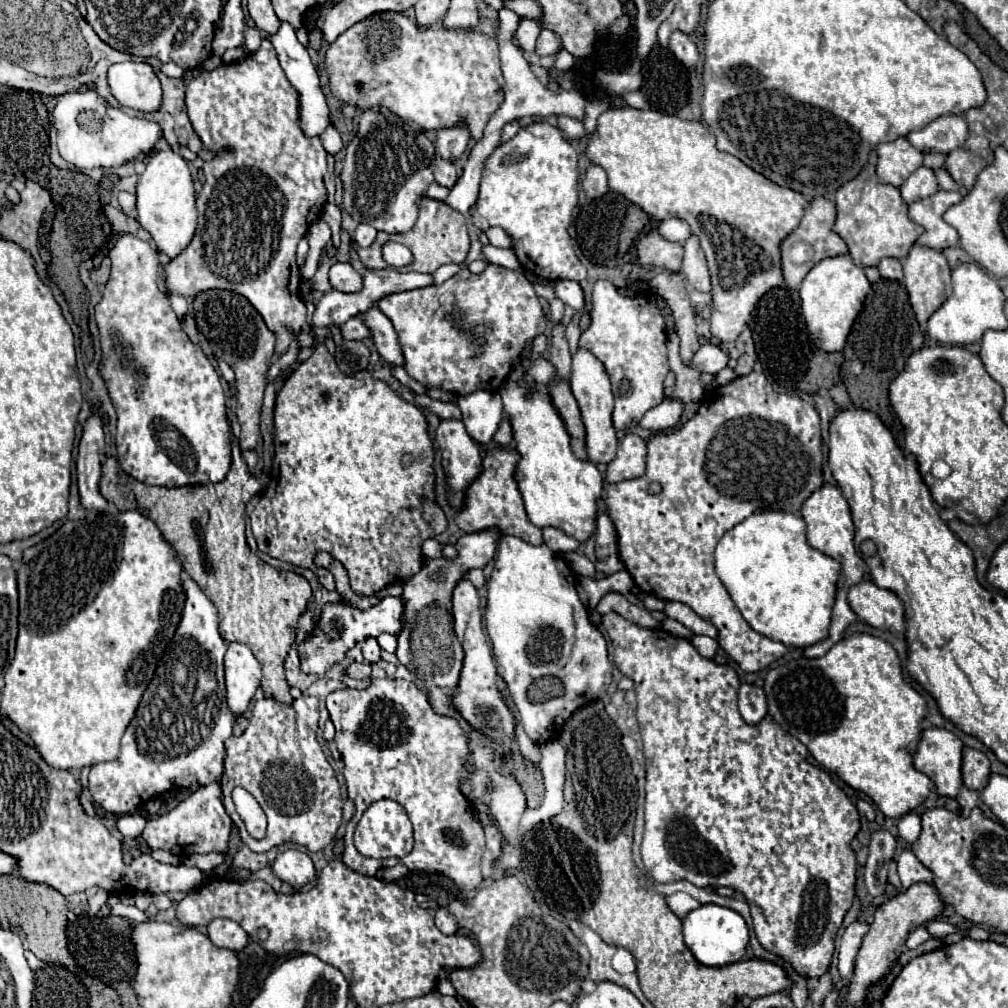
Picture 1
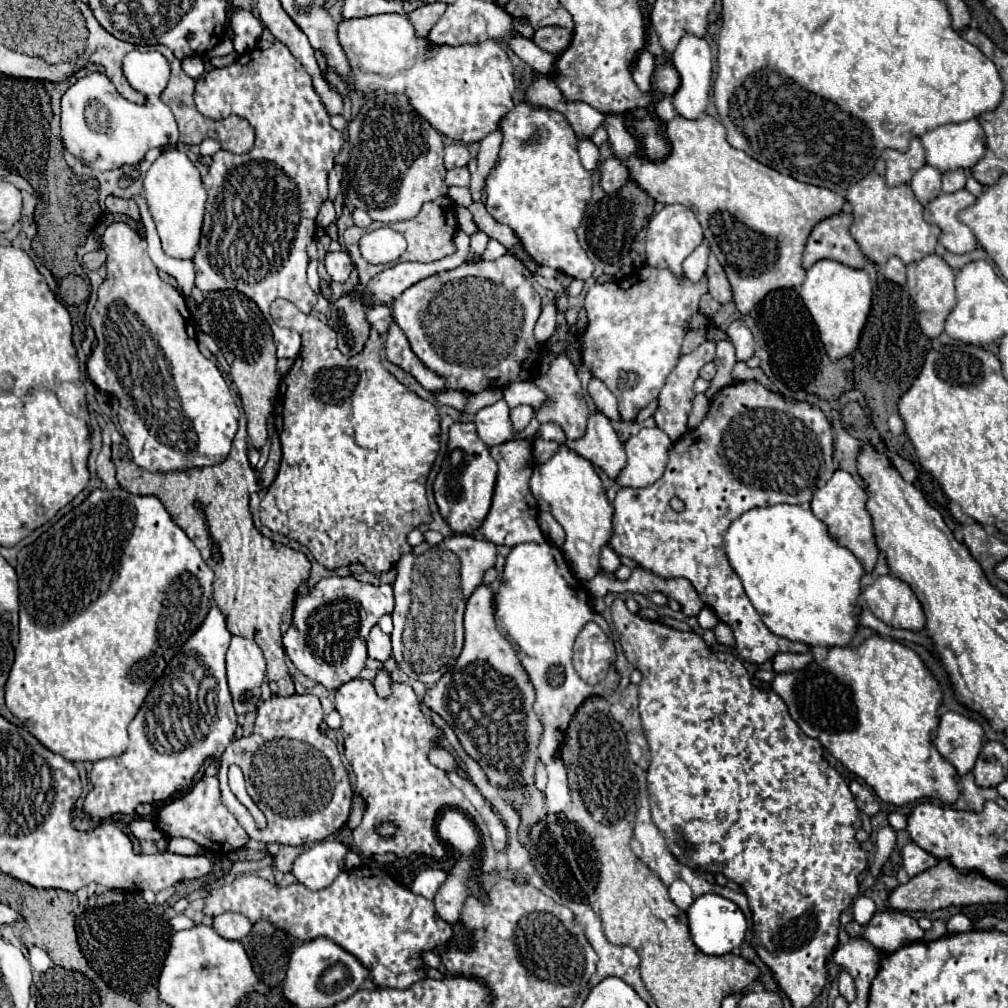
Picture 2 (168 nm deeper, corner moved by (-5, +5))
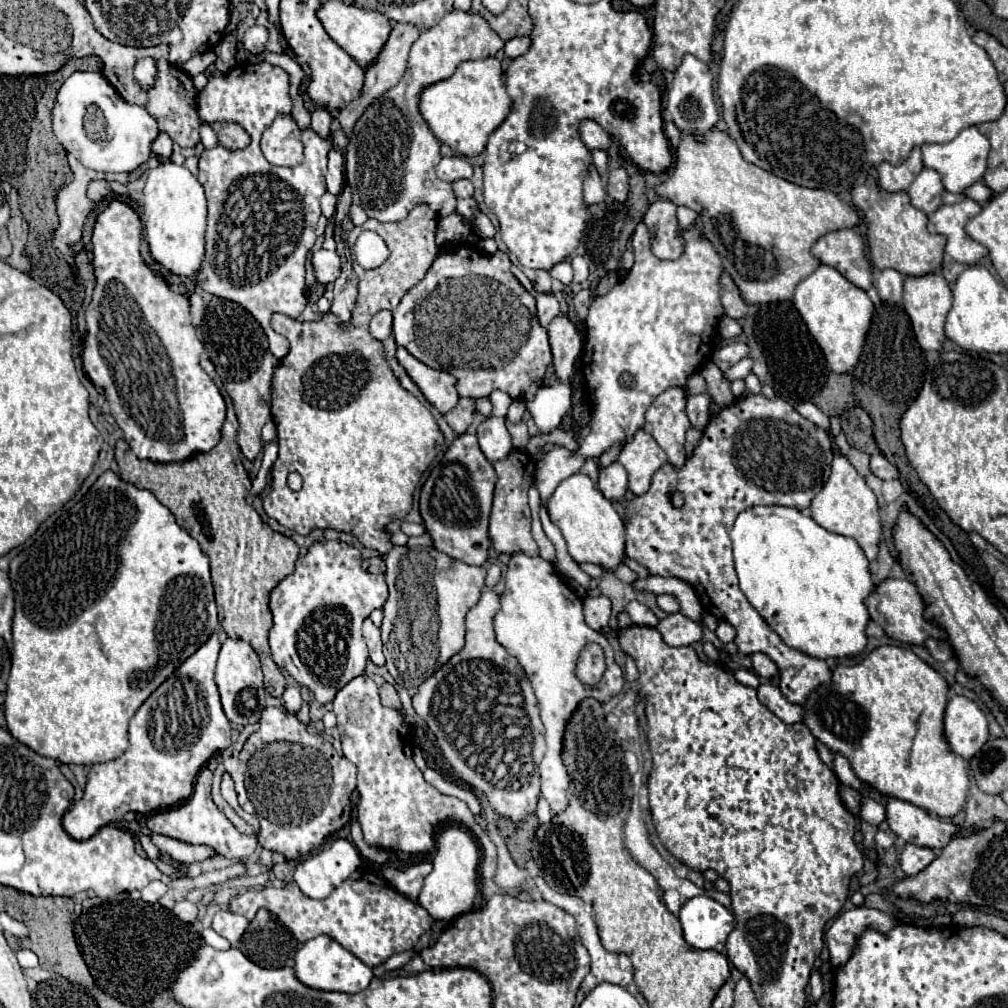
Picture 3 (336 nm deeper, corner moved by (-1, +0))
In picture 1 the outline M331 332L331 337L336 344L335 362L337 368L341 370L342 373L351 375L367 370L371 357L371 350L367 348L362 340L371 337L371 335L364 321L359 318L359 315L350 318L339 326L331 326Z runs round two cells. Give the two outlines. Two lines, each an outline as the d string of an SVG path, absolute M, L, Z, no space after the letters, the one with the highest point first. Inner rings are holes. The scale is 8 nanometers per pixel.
M359 315L339 325L339 333L341 333L346 340L362 341L364 338L371 337L367 326L365 326L364 321L359 318Z
M331 326L331 337L336 346L335 362L342 373L355 375L367 370L371 350L362 341L346 340L339 333L339 326Z

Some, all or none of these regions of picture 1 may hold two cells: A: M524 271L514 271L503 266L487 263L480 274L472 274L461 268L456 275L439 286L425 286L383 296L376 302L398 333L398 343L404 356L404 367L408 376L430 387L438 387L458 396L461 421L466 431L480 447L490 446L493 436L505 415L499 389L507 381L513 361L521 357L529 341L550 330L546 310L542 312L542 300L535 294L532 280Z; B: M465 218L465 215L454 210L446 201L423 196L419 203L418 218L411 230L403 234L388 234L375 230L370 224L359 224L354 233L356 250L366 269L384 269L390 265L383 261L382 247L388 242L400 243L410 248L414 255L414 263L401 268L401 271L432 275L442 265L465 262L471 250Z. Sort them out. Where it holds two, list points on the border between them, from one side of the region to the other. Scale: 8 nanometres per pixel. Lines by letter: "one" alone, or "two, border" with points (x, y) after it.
A: two, border (498, 391), (476, 389), (458, 397)
B: two, border (377, 231), (371, 245), (356, 247)

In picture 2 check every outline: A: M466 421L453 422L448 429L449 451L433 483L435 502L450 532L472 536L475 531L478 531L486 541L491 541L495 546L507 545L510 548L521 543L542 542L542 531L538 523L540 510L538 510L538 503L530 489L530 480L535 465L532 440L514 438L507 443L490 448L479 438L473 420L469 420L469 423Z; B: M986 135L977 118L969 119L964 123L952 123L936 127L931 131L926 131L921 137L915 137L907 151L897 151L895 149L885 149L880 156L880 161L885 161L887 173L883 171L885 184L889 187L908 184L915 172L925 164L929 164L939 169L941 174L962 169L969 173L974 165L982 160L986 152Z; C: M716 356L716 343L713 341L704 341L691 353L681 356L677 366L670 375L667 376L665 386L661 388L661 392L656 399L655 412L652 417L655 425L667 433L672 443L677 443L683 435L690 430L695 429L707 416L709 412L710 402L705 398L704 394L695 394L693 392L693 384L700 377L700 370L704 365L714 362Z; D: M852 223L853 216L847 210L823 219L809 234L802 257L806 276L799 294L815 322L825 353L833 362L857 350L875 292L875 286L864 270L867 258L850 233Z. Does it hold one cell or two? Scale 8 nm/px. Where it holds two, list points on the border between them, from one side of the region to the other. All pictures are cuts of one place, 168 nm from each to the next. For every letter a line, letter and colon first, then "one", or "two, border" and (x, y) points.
A: two, border (490, 448), (489, 454), (497, 465), (497, 476), (495, 478), (490, 507), (478, 530)
B: two, border (919, 138), (924, 149), (926, 163)
C: two, border (696, 395), (693, 398), (687, 417), (687, 426), (690, 429)
D: two, border (863, 269), (853, 268), (830, 258), (823, 258), (817, 260), (806, 270)

